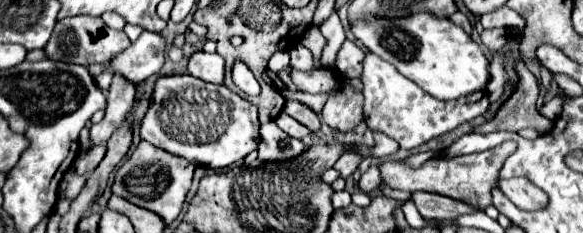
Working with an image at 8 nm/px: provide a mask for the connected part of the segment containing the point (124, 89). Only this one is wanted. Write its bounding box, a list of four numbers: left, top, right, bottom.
[91,75,135,145]

